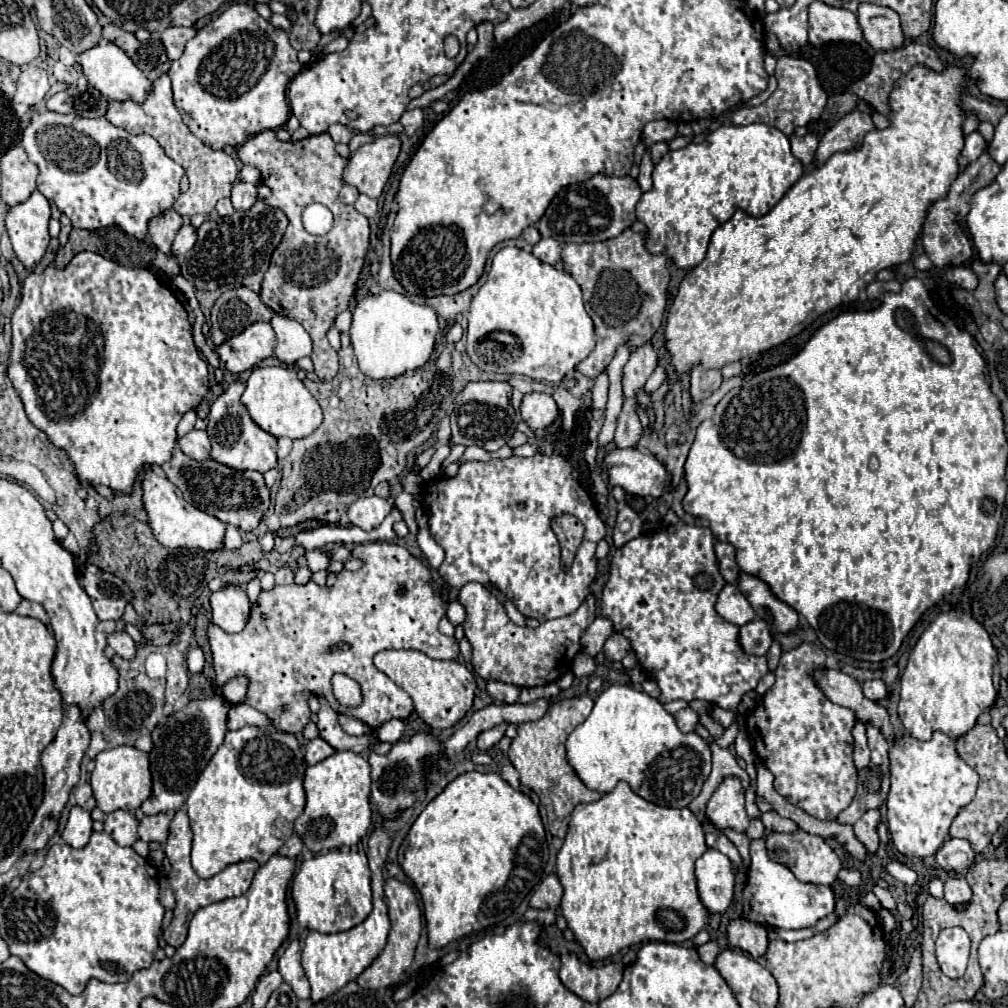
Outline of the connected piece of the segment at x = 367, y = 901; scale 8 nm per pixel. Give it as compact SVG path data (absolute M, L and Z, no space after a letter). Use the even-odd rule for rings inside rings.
M346 846L330 851L330 854L316 854L314 858L304 860L292 880L298 924L322 934L336 934L358 926L372 912L370 878L372 872L366 854L354 852Z

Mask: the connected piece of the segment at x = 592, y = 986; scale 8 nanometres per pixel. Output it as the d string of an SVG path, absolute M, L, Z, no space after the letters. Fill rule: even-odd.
M570 952L562 956L560 980L578 998L586 1002L600 1002L618 988L618 984L622 982L622 970L624 964L612 962L612 964L592 966L578 960L578 956Z

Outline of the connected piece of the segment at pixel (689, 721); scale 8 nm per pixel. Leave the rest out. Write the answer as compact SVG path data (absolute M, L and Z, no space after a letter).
M684 708L680 712L674 714L676 722L678 722L678 728L688 734L688 732L694 732L696 730L696 724L698 724L698 714L692 710L692 708Z

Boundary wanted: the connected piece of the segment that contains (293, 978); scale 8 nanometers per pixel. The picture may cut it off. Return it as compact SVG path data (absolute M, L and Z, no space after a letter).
M292 940L278 960L278 972L282 974L284 982L290 984L296 998L310 998L310 982L304 974L304 968L300 964L300 942Z

